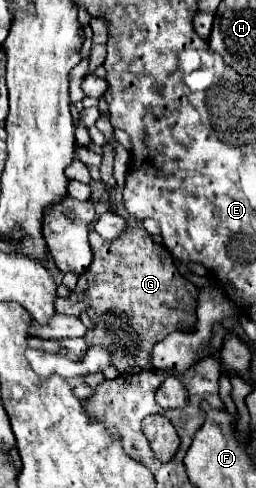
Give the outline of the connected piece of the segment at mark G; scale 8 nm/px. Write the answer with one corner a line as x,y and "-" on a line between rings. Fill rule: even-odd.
128,226
116,240
105,240
96,231
89,233
89,242
94,252
94,262
86,274
78,276
78,284
68,298
56,298
54,310
60,314
80,316
88,308
94,308
98,320
92,328
84,334
88,348
102,346
110,350
112,366
126,372
140,372
140,370
154,370
150,362
152,348
156,342
164,340
174,330
190,330
196,324
196,296
198,288
188,282
174,266
172,254
164,250
164,246
156,244
152,236
144,228

